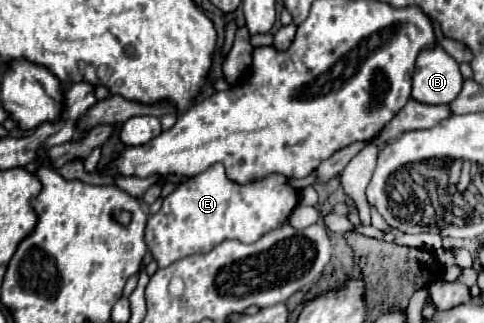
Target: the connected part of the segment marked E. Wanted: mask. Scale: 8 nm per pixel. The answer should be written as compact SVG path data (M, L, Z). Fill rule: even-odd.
M212 165L204 173L182 181L180 187L162 201L160 211L146 223L146 245L158 261L158 267L168 267L188 255L208 253L226 239L254 243L288 221L300 203L298 193L284 175L268 175L268 179L240 185L228 179L224 165Z

